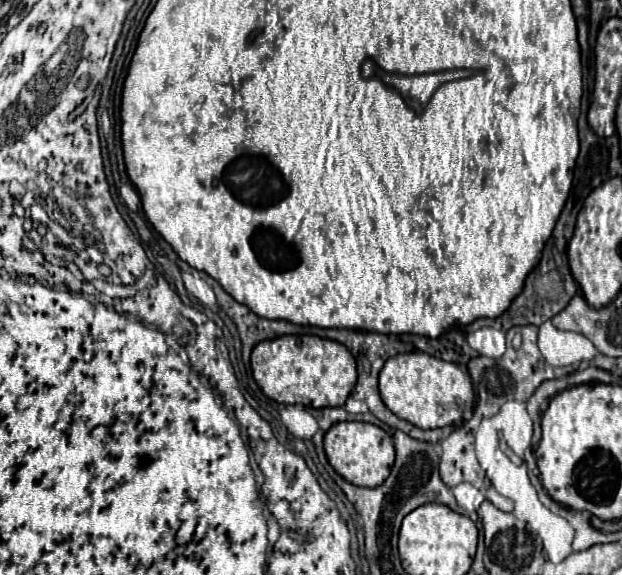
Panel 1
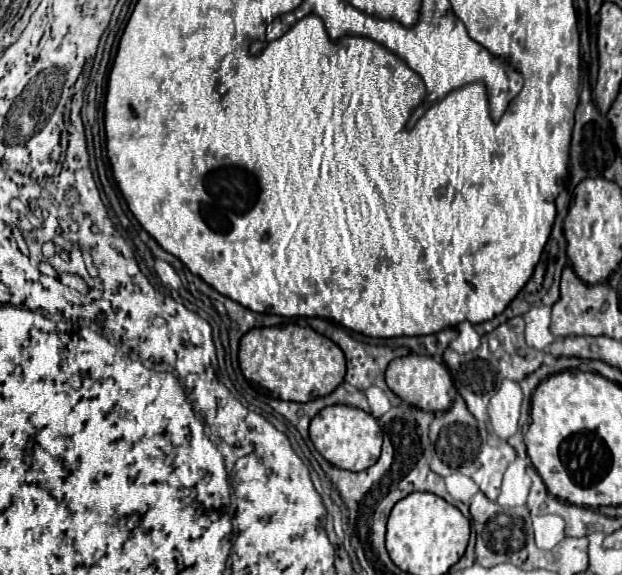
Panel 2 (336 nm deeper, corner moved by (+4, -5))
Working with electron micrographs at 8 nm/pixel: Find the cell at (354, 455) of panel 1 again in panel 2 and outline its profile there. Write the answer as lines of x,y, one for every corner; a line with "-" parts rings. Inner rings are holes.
332,405
322,409
310,421
310,439
328,463
354,473
372,467
380,459
382,451
382,429
378,421
370,413
346,405

